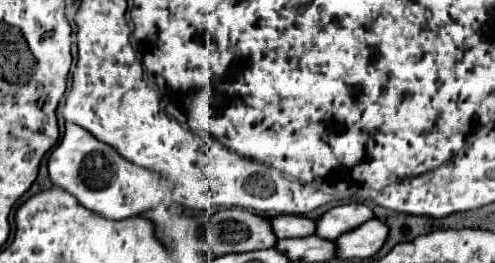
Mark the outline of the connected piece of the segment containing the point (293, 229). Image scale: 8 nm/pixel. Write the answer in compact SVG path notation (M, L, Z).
M274 215L270 227L278 239L286 237L308 237L314 233L314 221L304 215Z

